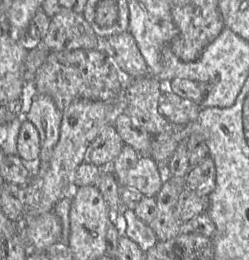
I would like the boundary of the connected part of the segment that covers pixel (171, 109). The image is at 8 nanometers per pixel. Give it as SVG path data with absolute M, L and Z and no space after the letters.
M164 85L159 96L158 108L170 124L183 126L197 118L201 105L178 96Z

